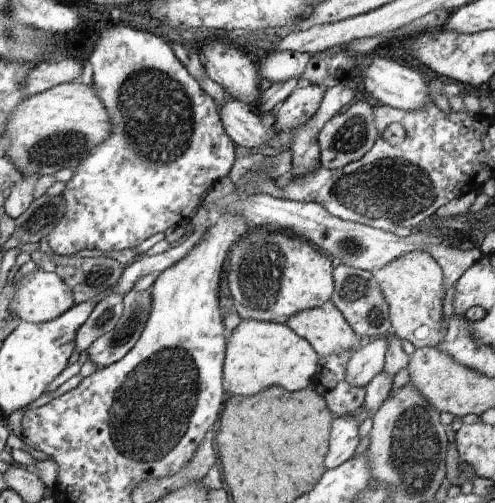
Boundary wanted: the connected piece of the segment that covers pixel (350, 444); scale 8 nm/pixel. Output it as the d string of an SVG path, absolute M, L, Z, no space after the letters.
M355 415L353 418L349 416L339 416L333 420L333 444L329 446L329 456L325 458L325 464L329 464L329 468L335 468L343 464L347 458L353 456L357 444L359 444L359 436L357 436L357 428L359 424L355 424Z

